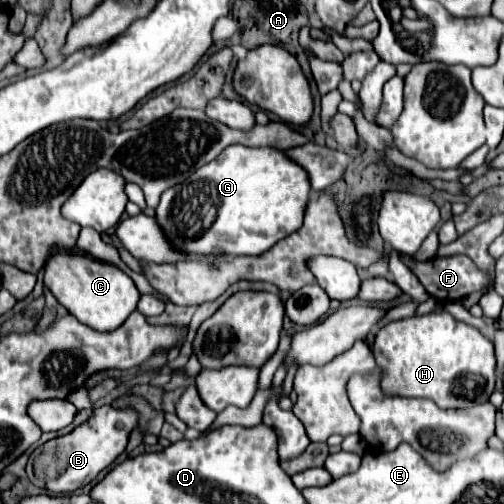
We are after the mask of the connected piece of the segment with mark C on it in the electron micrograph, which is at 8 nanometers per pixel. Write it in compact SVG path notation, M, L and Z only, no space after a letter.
M71 249L65 253L53 253L43 267L43 283L55 295L55 299L81 323L97 331L117 329L135 309L141 293L137 291L131 277L111 263L89 259L89 255L75 255Z

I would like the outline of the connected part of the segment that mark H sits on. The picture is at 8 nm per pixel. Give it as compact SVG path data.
M443 309L427 315L415 315L409 319L391 321L377 333L373 343L373 355L381 369L381 389L385 395L391 397L425 397L435 401L437 407L441 409L455 409L473 403L477 399L477 391L479 391L479 403L489 401L495 387L493 343L487 337L483 337L475 327L463 321L455 321Z

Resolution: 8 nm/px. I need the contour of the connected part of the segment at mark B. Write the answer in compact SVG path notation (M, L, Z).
M111 405L95 407L89 419L77 425L71 433L55 437L39 447L39 455L35 455L35 473L33 483L37 487L45 487L51 493L67 493L75 491L87 483L91 483L103 469L107 469L125 449L129 433L137 427L139 413L131 407L115 409Z

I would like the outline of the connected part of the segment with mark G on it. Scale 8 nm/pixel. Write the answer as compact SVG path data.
M229 145L213 163L197 169L189 179L169 187L161 195L157 207L157 221L169 241L181 251L223 253L223 255L261 255L277 241L297 231L303 223L303 211L309 201L309 175L301 165L289 161L279 149L249 149L245 145Z

